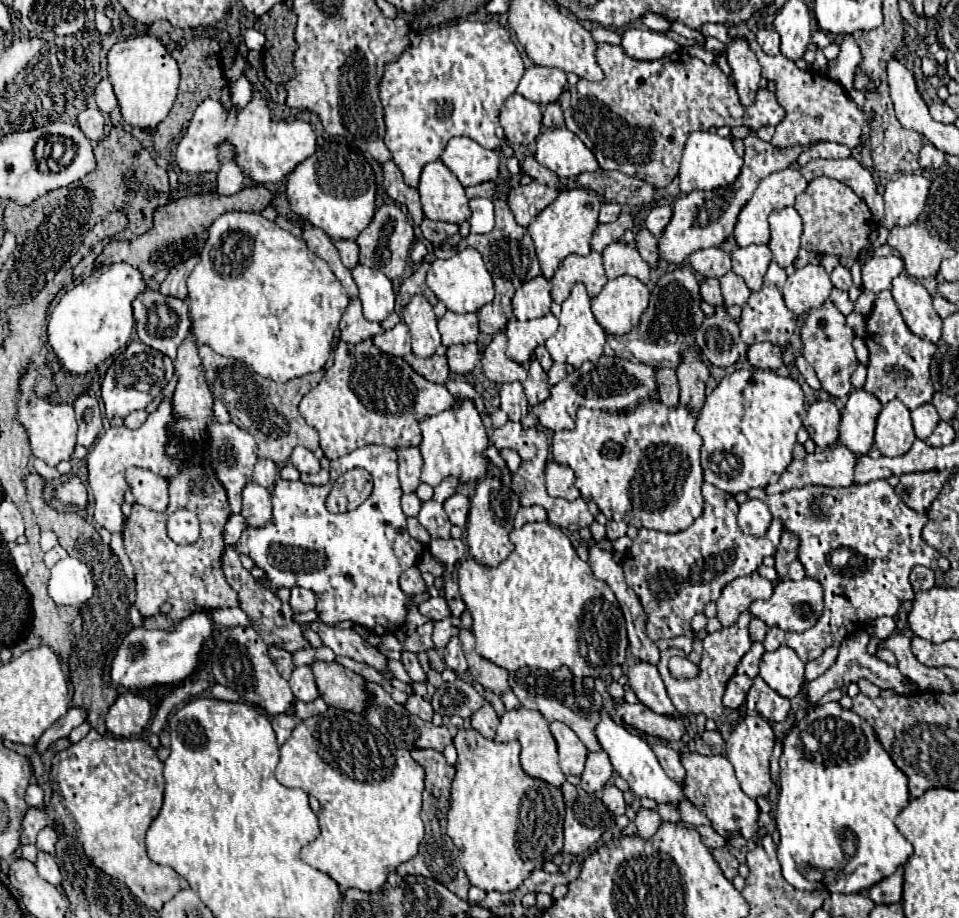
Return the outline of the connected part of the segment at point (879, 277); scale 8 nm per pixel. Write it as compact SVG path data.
M872 256L862 266L862 284L874 294L892 288L892 278L898 276L904 268L902 258L898 256Z

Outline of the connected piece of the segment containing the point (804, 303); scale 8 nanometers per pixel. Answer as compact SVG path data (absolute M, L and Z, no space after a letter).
M806 264L788 276L782 294L786 306L794 314L804 314L804 310L820 308L832 290L832 282L820 264Z

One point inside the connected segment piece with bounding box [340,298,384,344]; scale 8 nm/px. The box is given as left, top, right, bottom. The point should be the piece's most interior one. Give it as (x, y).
(354, 327)

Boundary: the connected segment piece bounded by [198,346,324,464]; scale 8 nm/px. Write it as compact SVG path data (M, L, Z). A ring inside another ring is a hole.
M200 346L198 352L206 368L206 380L210 392L224 402L232 422L254 436L260 458L268 458L274 460L276 464L284 464L290 458L294 446L298 444L306 446L312 452L318 448L318 432L310 424L306 424L306 420L300 416L298 404L322 380L324 370L288 380L284 384L276 384L274 380L256 374L244 362L216 354L210 346Z

